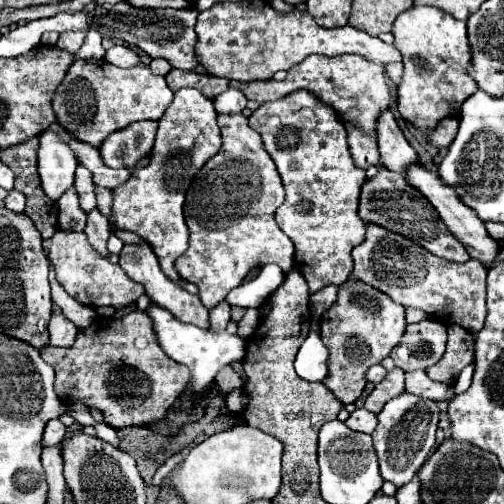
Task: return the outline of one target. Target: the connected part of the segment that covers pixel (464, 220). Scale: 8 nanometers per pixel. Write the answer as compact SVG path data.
M421 163L409 165L409 167L403 171L403 175L405 175L405 179L407 179L407 183L409 183L411 187L415 187L417 191L421 191L421 193L429 199L429 203L437 209L439 217L441 217L443 223L449 227L449 231L461 241L461 245L465 247L465 251L467 251L473 259L477 259L483 267L487 267L487 269L493 267L493 259L497 257L499 243L497 243L493 237L489 237L489 233L487 233L487 229L485 229L485 223L479 219L479 215L477 215L471 207L465 207L465 203L461 203L461 199L457 199L453 187L441 183L441 177L439 177L435 171L423 167Z

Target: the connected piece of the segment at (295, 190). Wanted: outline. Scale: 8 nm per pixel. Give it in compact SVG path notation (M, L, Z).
M299 89L285 95L279 101L263 103L249 117L249 125L263 137L265 149L277 165L277 171L285 185L285 203L277 209L275 217L281 231L295 245L295 269L305 277L309 293L315 293L327 285L345 283L353 271L351 251L365 241L365 223L357 215L359 191L365 183L365 169L359 169L349 153L347 133L337 113L311 91Z

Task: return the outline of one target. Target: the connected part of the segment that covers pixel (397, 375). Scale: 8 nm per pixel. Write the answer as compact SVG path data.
M401 369L389 371L389 375L381 383L377 383L373 393L367 397L365 409L377 415L389 399L393 399L393 397L397 397L397 395L401 395L405 391L405 383L403 381L405 379L403 379L403 371Z

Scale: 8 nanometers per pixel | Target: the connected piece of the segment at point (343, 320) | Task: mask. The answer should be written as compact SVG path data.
M347 281L345 285L341 285L341 291L339 291L339 297L337 297L337 303L321 317L321 339L325 343L325 347L329 349L329 373L327 377L323 379L323 385L343 403L343 405L349 405L349 403L355 403L363 389L365 389L365 371L371 367L371 365L377 365L381 363L385 357L389 357L391 349L401 343L401 335L405 333L405 327L407 327L407 321L405 321L405 309L397 303L393 303L387 295L383 295L381 291L369 287L367 283L361 283L361 281Z

